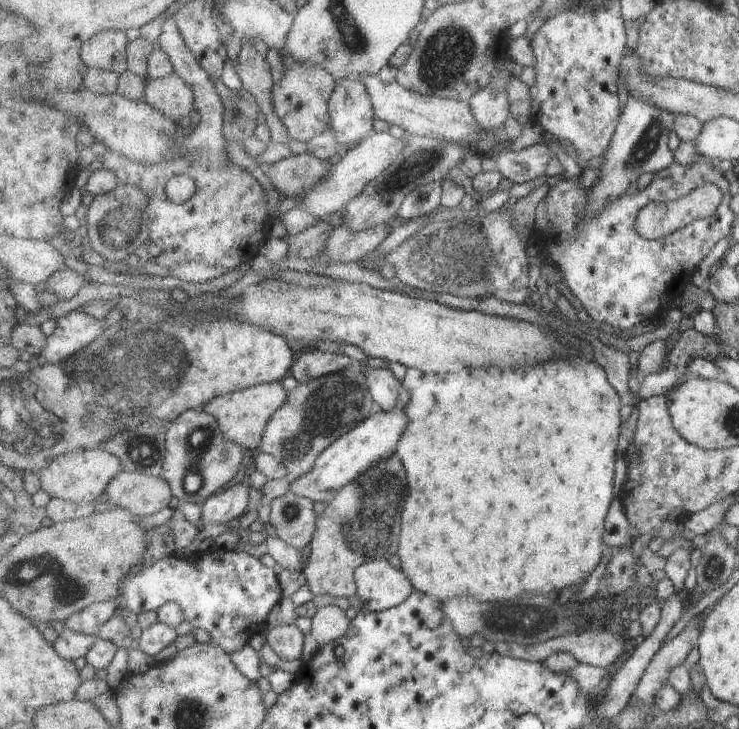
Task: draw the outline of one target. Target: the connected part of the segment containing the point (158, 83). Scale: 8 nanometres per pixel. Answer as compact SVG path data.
M177 73L168 78L147 80L145 102L158 108L170 120L181 124L197 109L194 88Z

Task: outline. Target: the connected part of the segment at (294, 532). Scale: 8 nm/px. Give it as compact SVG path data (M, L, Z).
M290 492L273 503L270 522L285 542L302 550L312 545L318 531L319 516L314 505L310 498Z

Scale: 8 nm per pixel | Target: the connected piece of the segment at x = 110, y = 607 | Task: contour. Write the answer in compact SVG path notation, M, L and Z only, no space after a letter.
M120 598L94 604L83 612L74 614L72 618L65 622L67 624L66 628L71 627L77 632L99 636L102 624L106 624L106 622L110 622L114 618L116 608L119 605L121 605Z

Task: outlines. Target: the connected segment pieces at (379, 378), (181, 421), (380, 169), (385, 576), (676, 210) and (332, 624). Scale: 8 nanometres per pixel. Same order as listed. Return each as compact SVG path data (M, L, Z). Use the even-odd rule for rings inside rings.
M372 366L366 368L366 378L368 378L368 388L381 409L386 412L397 410L404 382L400 382L400 378L392 370L382 370Z
M190 410L182 414L170 425L167 432L166 454L162 458L164 474L163 478L168 480L176 499L182 500L185 504L199 504L202 508L220 488L226 488L243 468L245 450L236 442L226 438L222 432L220 422L206 411Z
M376 131L370 139L360 144L356 148L346 154L342 160L332 166L332 172L328 176L328 180L324 180L320 186L314 186L309 194L302 200L301 207L312 212L312 216L320 216L320 220L329 218L336 212L343 211L354 198L358 198L360 194L364 194L366 186L372 184L379 177L394 165L394 162L404 152L406 140L398 138L394 134L385 131Z
M386 558L375 559L357 571L358 596L369 612L382 613L405 604L416 592L405 572Z
M706 183L676 200L652 202L639 215L638 232L648 239L673 234L696 220L712 216L722 198L723 193L714 184Z
M336 605L319 608L318 615L313 619L313 629L306 635L305 661L317 654L320 648L344 638L350 632L353 614Z

